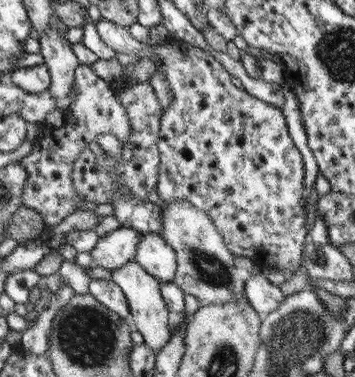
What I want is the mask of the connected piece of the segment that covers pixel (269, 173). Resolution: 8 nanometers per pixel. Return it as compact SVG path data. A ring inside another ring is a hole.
M102 17L95 26L102 41L115 52L134 55L138 59L148 58L169 81L174 101L164 112L160 124L158 145L162 165L159 184L155 188L160 200L166 204L184 200L204 211L234 256L247 257L261 269L296 272L300 267L300 255L306 239L306 213L302 209L304 163L288 135L282 111L260 101L244 88L234 86L230 70L214 54L199 46L170 37L164 45L151 47L136 41L127 28Z

